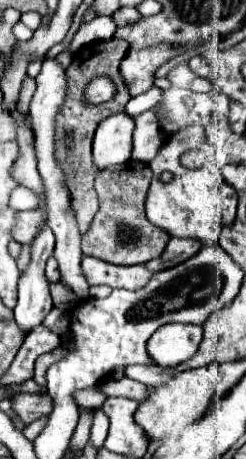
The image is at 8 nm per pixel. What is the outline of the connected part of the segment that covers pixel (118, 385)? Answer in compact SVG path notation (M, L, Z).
M123 377L123 379L109 379L109 381L103 381L101 385L99 385L99 389L105 393L105 395L109 395L109 397L133 397L133 399L139 399L139 403L141 401L145 401L147 399L147 395L145 395L145 391L151 391L151 387L149 385L143 385L143 383L137 383L137 381L133 381L133 379L127 379L127 377Z

